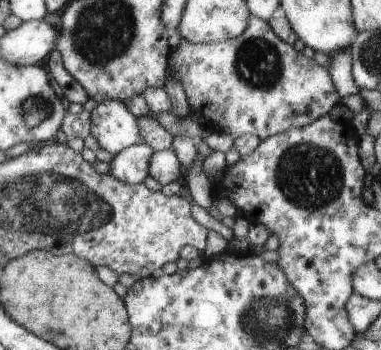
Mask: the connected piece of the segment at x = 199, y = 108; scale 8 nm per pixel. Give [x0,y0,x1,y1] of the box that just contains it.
[169,16,341,141]

